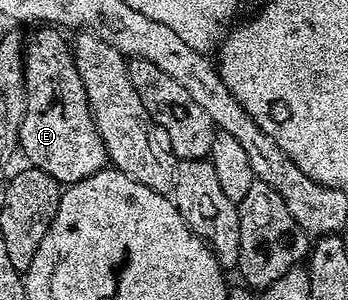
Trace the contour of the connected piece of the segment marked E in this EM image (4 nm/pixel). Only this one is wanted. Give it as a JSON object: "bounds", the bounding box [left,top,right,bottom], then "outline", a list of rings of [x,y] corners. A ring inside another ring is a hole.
{"bounds":[18,27,108,185],"outline":[[[38,27],[24,45],[26,55],[26,110],[20,123],[18,144],[21,156],[26,156],[33,168],[52,175],[59,185],[75,185],[78,181],[96,175],[107,168],[108,158],[104,139],[96,129],[92,119],[92,111],[88,107],[88,95],[84,95],[84,83],[80,83],[80,71],[76,71],[72,45],[69,40],[61,37],[63,34],[54,27]]]}

